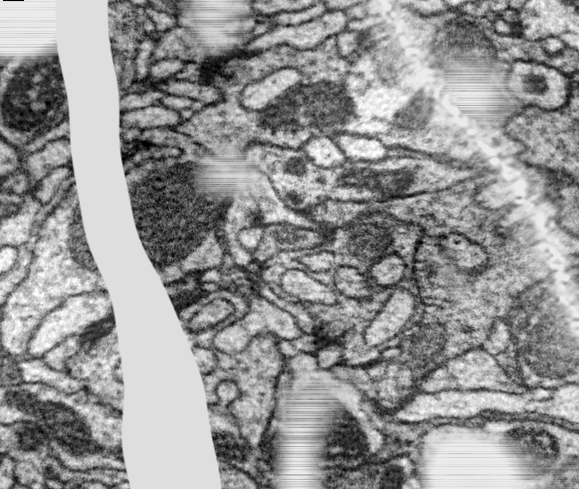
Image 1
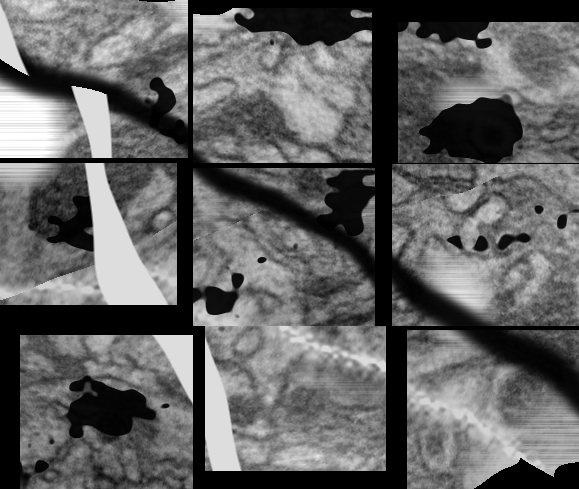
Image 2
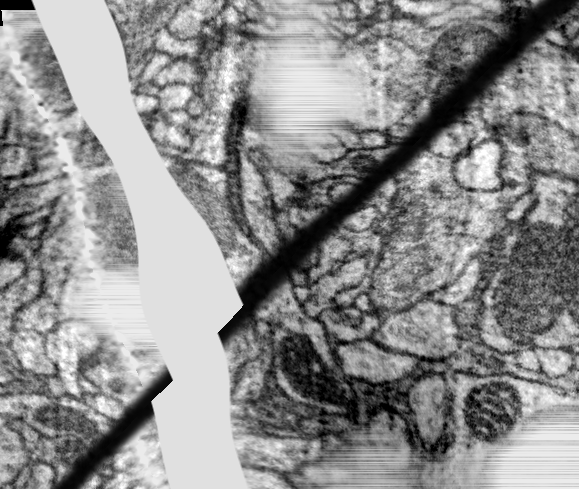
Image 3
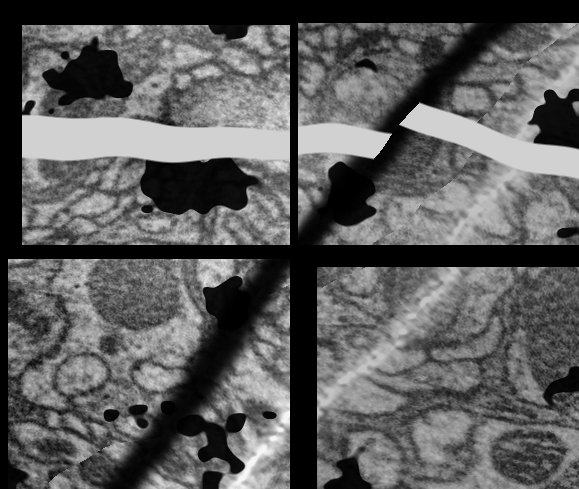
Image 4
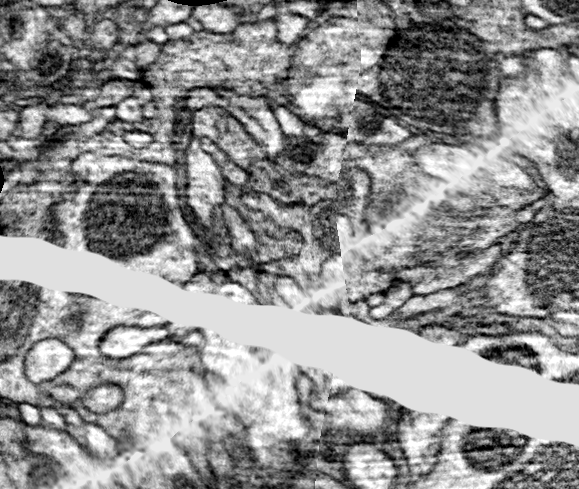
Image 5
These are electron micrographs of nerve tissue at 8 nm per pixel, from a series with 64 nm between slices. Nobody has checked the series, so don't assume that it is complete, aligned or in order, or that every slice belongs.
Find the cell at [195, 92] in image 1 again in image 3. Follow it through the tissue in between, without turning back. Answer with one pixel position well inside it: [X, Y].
[186, 71]

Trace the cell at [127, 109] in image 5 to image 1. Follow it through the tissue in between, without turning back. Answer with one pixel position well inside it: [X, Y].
[176, 103]

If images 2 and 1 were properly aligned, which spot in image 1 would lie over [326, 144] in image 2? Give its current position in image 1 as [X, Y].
[378, 130]

